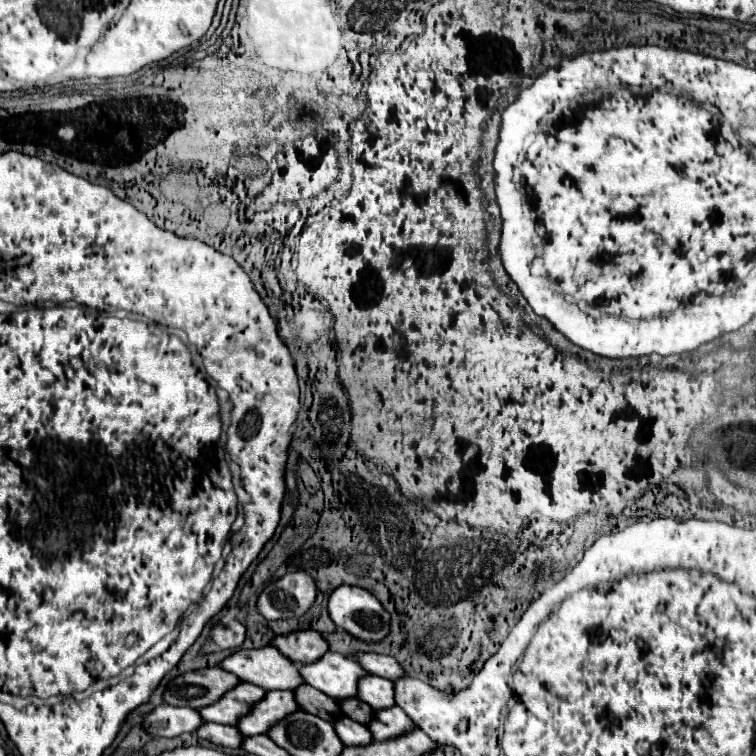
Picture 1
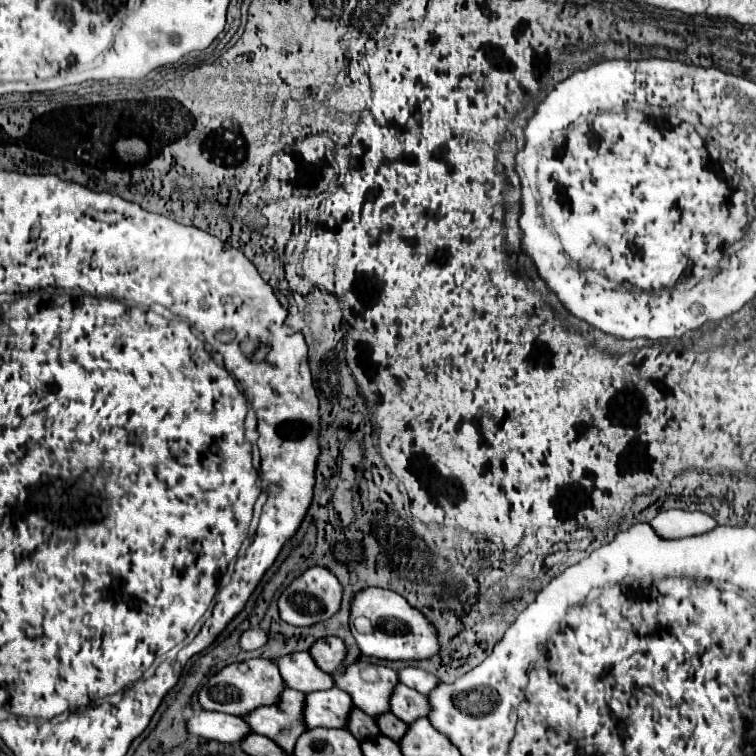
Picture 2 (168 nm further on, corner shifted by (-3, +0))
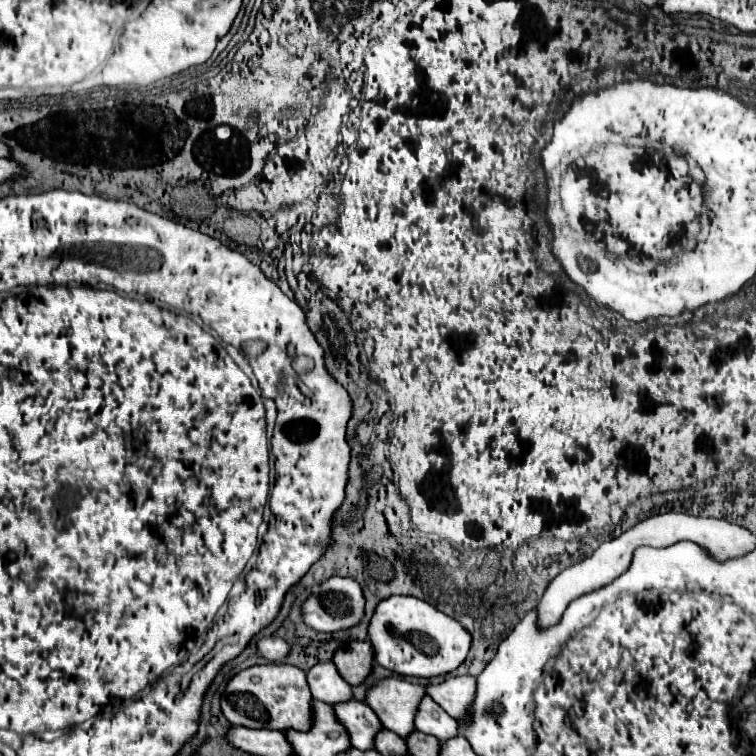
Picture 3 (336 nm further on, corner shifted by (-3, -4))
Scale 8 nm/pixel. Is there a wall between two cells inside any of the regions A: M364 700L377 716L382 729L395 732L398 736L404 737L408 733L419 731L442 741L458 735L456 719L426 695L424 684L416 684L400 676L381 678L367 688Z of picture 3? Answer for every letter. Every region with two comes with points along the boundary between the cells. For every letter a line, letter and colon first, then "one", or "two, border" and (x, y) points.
A: two, border (426, 695), (415, 706), (413, 717), (415, 730)

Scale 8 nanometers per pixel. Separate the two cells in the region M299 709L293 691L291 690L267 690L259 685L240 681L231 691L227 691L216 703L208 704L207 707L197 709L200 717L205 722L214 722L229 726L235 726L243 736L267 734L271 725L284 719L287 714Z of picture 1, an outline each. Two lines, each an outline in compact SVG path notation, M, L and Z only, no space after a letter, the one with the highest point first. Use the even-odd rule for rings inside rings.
M240 681L231 691L227 691L216 703L197 709L205 722L229 726L239 723L240 716L247 715L252 704L266 695L264 688L249 682Z
M267 690L263 699L252 704L247 715L240 716L235 728L243 736L267 734L271 725L298 709L293 691Z

